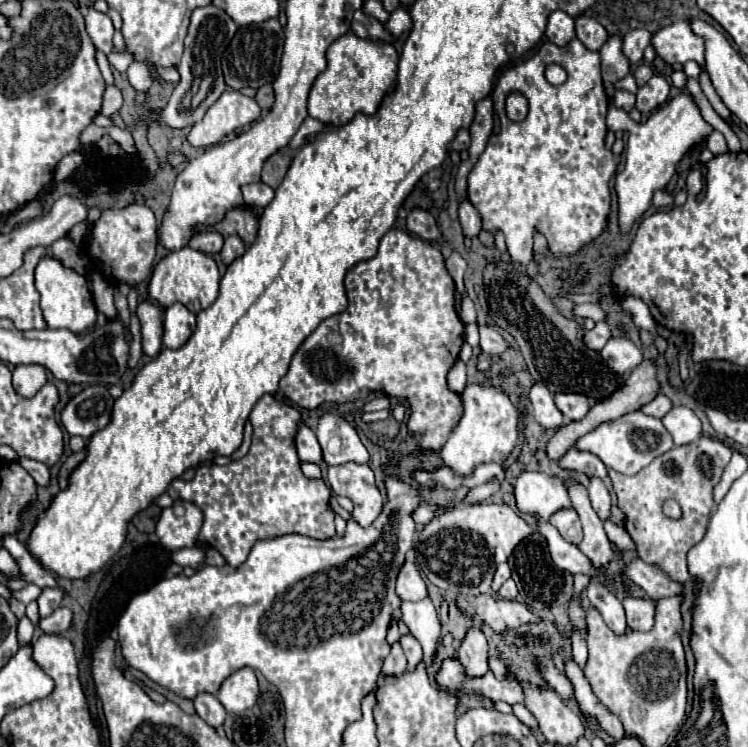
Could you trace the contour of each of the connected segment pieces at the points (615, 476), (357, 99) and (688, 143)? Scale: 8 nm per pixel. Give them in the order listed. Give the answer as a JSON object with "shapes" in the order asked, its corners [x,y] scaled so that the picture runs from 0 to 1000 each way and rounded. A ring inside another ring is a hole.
{"shapes":[[[[936,585],[920,596],[896,601],[893,606],[877,612],[866,625],[840,639],[826,631],[813,631],[821,657],[826,663],[826,679],[837,689],[837,711],[853,732],[853,743],[861,754],[877,756],[901,778],[922,778],[917,759],[917,740],[930,730],[947,705],[947,689],[955,679],[952,655],[963,644],[971,622],[976,620],[979,601],[960,588]],[[890,668],[906,671],[912,692],[896,695],[888,689],[885,676]]],[[[463,44],[439,63],[436,79],[439,87],[420,108],[412,130],[412,154],[447,170],[463,167],[476,151],[500,154],[511,130],[529,108],[532,71],[527,60],[481,52],[473,44]]],[[[920,122],[906,124],[898,130],[888,143],[874,149],[866,162],[848,165],[837,149],[824,146],[816,141],[813,157],[810,157],[813,173],[840,175],[840,199],[837,199],[837,221],[834,229],[824,234],[824,258],[826,258],[826,280],[829,280],[829,304],[832,309],[840,309],[872,269],[872,258],[877,253],[888,253],[890,245],[898,240],[901,226],[906,221],[906,213],[912,213],[928,194],[936,194],[955,173],[952,167],[939,157],[936,143],[930,141],[928,130]]]]}

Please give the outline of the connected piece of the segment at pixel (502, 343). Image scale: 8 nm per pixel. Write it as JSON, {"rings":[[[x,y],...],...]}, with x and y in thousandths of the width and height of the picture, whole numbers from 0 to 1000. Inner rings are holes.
{"rings":[[[642,435],[642,465],[650,473],[668,473],[668,470],[674,470],[679,465],[679,459],[660,440],[655,440],[650,435]]]}

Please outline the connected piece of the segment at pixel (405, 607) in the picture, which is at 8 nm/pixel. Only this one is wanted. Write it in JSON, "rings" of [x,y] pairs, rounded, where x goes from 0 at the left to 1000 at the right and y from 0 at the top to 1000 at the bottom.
{"rings":[[[543,805],[537,807],[537,831],[545,837],[548,847],[561,858],[567,869],[567,888],[575,888],[583,861],[588,855],[588,834],[578,805]]]}

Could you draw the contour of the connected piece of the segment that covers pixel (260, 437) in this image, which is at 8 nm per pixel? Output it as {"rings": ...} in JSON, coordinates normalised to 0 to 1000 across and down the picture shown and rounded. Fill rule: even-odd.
{"rings":[[[353,529],[337,548],[337,574],[340,574],[337,596],[334,596],[334,604],[324,614],[310,617],[305,622],[267,622],[257,644],[235,641],[225,652],[225,663],[230,668],[241,665],[270,681],[273,703],[267,708],[265,722],[273,730],[294,738],[302,754],[310,759],[321,759],[329,751],[340,727],[348,722],[364,722],[364,719],[398,714],[398,716],[433,724],[449,716],[447,714],[447,684],[441,681],[439,649],[433,647],[433,641],[412,641],[401,631],[401,614],[393,598],[393,582],[398,574],[398,564],[401,564],[401,553],[390,542],[372,537],[366,529]]]}

